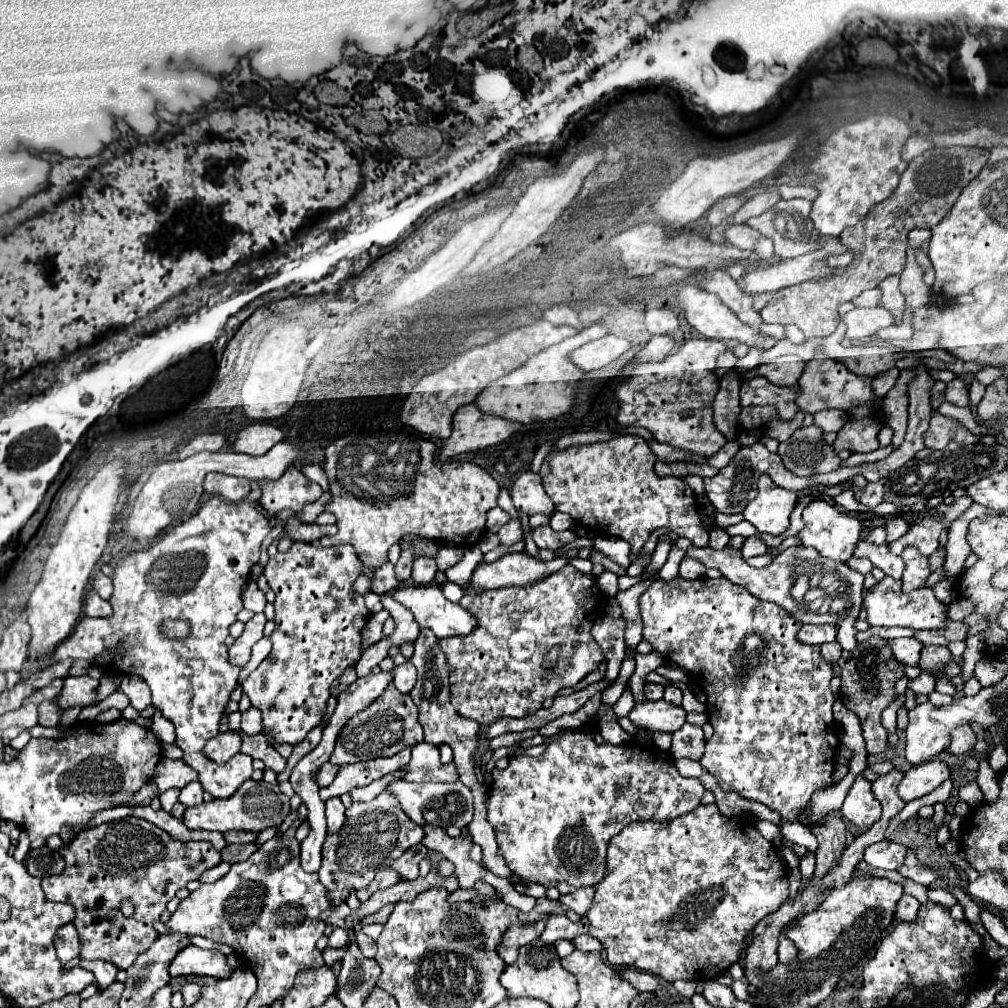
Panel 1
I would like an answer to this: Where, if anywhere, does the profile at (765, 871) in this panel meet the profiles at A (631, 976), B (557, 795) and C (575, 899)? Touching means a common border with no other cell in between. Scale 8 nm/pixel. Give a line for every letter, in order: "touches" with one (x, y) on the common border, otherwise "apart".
A: touches (647, 972)
B: touches (636, 821)
C: touches (592, 901)

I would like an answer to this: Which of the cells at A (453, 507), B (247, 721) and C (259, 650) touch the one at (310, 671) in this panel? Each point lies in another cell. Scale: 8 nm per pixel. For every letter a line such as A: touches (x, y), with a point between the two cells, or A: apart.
A: touches (344, 544)
B: touches (262, 716)
C: touches (262, 660)

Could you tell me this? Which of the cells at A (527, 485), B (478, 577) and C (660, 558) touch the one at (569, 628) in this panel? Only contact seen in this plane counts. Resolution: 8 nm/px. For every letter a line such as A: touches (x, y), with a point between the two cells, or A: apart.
A: apart
B: touches (526, 584)
C: apart

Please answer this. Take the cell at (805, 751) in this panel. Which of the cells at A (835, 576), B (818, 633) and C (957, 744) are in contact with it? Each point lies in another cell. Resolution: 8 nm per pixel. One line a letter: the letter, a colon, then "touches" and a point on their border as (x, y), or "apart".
A: touches (763, 600)
B: touches (803, 641)
C: apart

